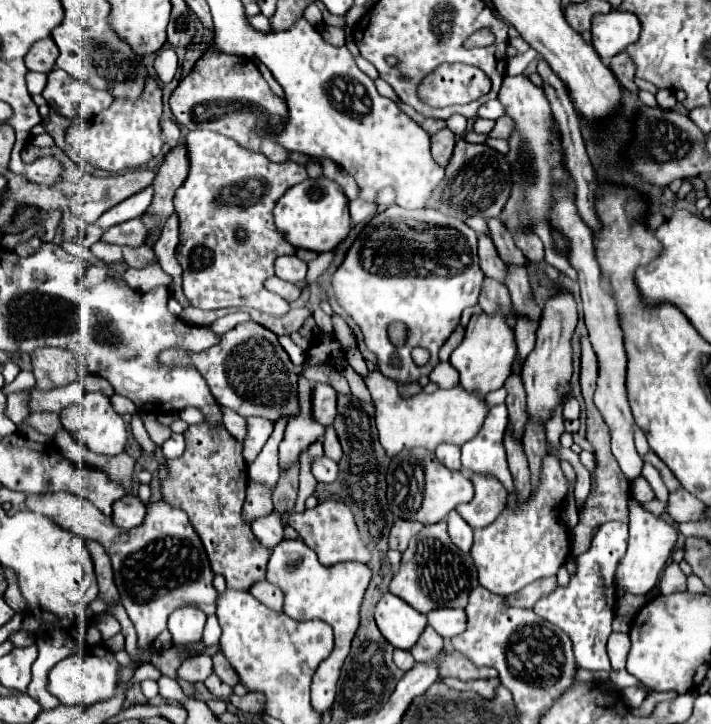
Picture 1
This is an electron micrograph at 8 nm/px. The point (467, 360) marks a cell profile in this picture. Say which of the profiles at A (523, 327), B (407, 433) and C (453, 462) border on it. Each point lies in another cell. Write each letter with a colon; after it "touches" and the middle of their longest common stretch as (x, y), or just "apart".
A: touches (515, 342)
B: touches (470, 392)
C: apart

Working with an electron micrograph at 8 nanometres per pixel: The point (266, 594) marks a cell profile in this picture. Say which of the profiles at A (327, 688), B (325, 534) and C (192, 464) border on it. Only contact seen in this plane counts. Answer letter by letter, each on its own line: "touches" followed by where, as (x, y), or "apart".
A: touches (279, 589)
B: apart
C: touches (255, 582)

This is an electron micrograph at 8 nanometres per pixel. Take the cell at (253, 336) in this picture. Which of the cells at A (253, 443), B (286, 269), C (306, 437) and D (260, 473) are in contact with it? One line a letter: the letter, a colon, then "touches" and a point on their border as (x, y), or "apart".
A: touches (260, 416)
B: apart
C: touches (297, 396)
D: touches (281, 416)

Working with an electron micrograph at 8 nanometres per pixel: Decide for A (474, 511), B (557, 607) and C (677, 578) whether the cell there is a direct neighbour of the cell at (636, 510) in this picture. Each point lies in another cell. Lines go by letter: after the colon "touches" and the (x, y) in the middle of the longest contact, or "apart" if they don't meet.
A: apart
B: touches (622, 555)
C: touches (661, 572)

